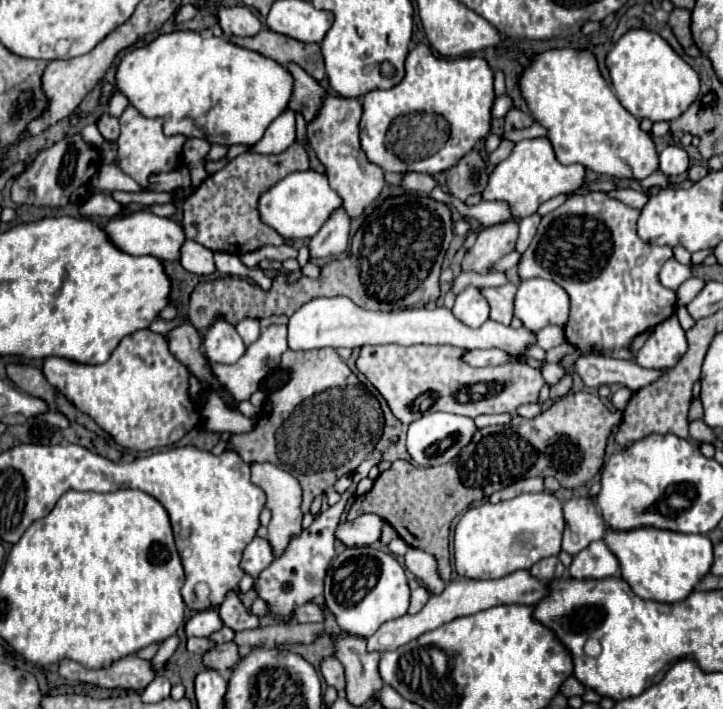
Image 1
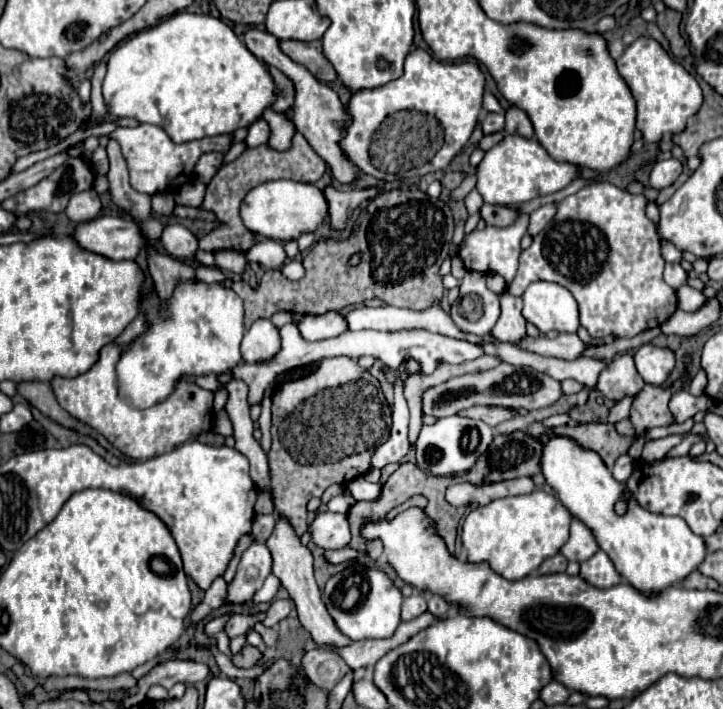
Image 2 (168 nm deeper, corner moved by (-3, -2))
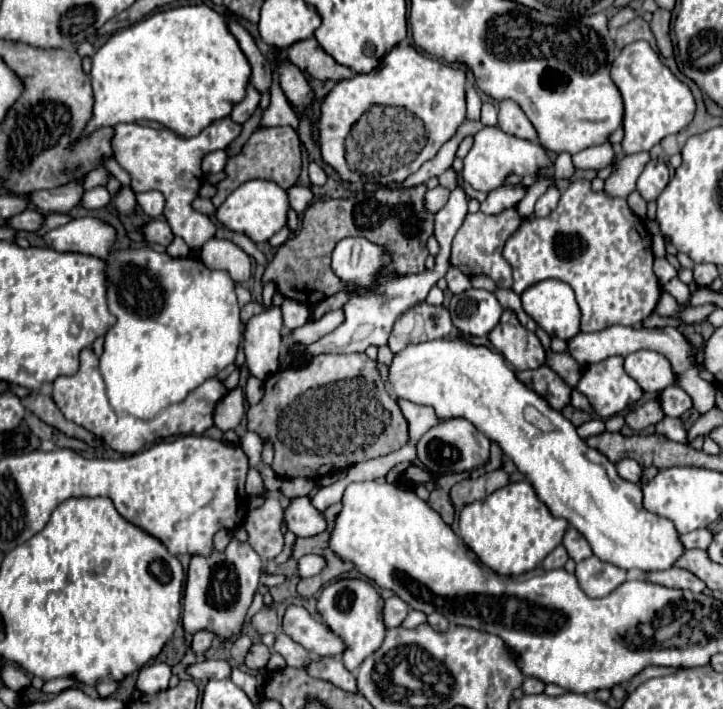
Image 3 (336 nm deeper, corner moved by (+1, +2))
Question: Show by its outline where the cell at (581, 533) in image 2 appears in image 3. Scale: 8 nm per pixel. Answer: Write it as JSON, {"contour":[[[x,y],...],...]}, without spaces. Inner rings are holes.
{"contour":[[[569,527],[569,529],[567,529],[567,533],[565,533],[565,537],[563,537],[563,545],[567,547],[569,557],[571,557],[575,563],[579,563],[579,561],[583,561],[585,557],[591,557],[591,555],[593,555],[591,545],[587,543],[587,539],[585,539],[575,527]]]}

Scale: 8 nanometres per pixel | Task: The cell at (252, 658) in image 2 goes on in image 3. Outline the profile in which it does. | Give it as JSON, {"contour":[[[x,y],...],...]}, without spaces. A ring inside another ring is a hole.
{"contour":[[[253,643],[247,659],[245,659],[245,665],[249,669],[263,669],[267,663],[269,663],[269,657],[271,657],[271,649],[263,643]]]}

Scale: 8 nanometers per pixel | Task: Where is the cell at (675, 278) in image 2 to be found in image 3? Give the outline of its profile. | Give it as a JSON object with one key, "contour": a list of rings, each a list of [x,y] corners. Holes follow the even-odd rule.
{"contour":[[[655,259],[653,271],[655,271],[655,275],[657,275],[661,285],[665,285],[669,279],[673,279],[677,275],[677,269],[667,259]]]}

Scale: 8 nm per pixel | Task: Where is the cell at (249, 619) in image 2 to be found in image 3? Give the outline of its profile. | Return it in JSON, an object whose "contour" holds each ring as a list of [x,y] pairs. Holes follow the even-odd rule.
{"contour":[[[209,631],[195,633],[193,635],[193,641],[191,641],[191,651],[195,655],[203,655],[211,647],[211,641],[213,641],[213,633],[209,633]]]}

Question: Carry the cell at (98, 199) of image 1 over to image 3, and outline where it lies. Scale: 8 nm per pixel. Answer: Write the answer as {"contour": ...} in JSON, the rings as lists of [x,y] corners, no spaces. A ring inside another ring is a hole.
{"contour":[[[69,183],[49,191],[29,193],[29,201],[43,213],[69,213],[81,199],[83,187],[79,183]]]}

